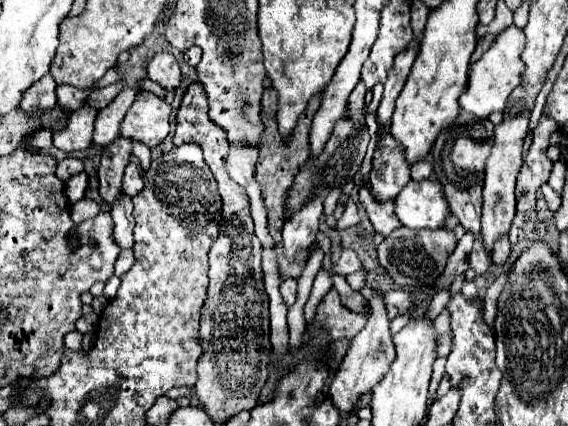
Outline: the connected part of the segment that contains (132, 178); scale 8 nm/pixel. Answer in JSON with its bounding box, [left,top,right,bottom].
[123,163,143,197]

